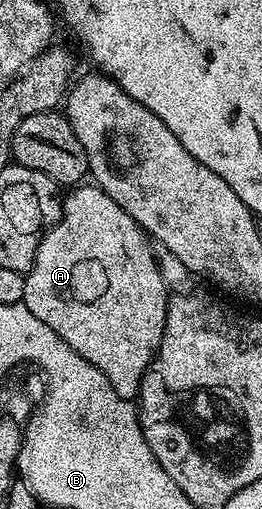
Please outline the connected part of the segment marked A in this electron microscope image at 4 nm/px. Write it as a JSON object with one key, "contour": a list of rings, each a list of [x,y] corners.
{"contour":[[[82,183],[64,194],[61,218],[42,237],[33,265],[25,274],[23,304],[35,319],[47,323],[71,351],[99,367],[118,395],[133,399],[140,394],[143,375],[161,348],[169,297],[150,238],[100,185]]]}

